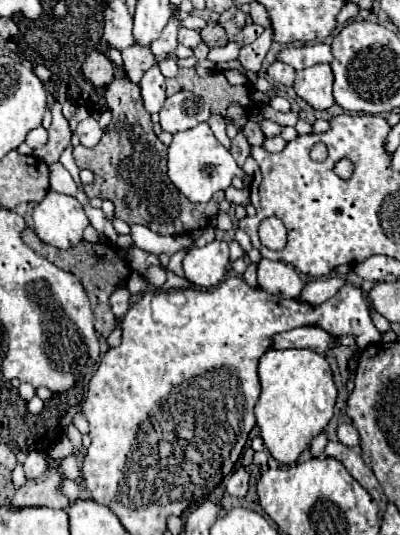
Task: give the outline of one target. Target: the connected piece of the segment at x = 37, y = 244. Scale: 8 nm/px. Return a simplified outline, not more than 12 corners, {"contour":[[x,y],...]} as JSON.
{"contour":[[32,228],[22,240],[88,292],[100,336],[116,328],[108,298],[126,286],[130,264],[118,246],[44,244]]}

